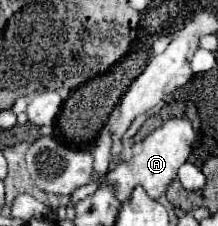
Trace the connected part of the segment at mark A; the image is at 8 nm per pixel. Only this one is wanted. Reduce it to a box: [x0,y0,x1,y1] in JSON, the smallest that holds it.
[70,118,195,204]

